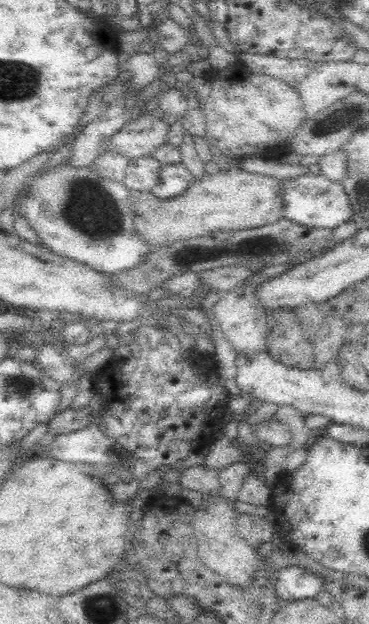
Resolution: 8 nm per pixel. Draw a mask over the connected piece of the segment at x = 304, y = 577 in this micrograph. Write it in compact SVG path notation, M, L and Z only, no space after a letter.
M291 565L277 571L274 588L277 598L287 602L315 597L322 591L324 584L320 575Z

